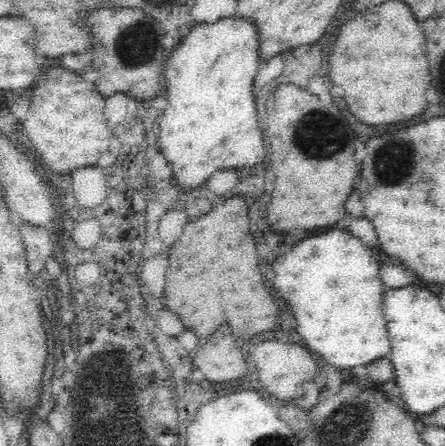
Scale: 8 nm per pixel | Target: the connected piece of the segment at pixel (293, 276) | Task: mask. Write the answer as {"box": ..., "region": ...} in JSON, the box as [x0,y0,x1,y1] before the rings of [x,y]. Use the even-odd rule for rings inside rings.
{"box":[272,228,391,372],"region":[[[338,228],[314,238],[306,238],[300,244],[296,244],[290,252],[276,258],[272,270],[272,286],[278,290],[282,298],[290,302],[298,322],[302,344],[310,352],[320,354],[330,366],[349,372],[354,366],[367,366],[378,358],[386,358],[391,352],[387,323],[385,316],[382,316],[384,286],[378,278],[380,262],[376,254],[372,254],[372,248],[362,246],[358,238]]]}

